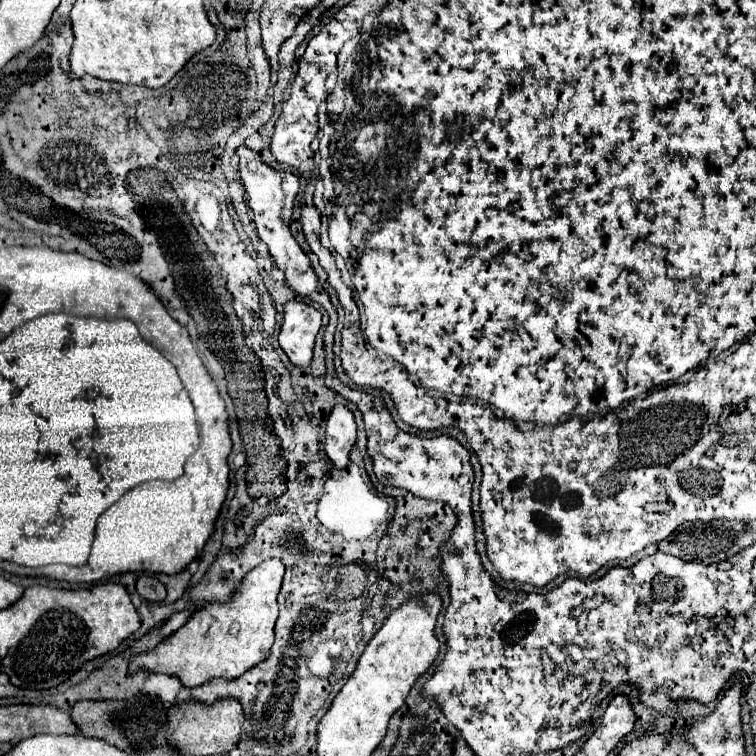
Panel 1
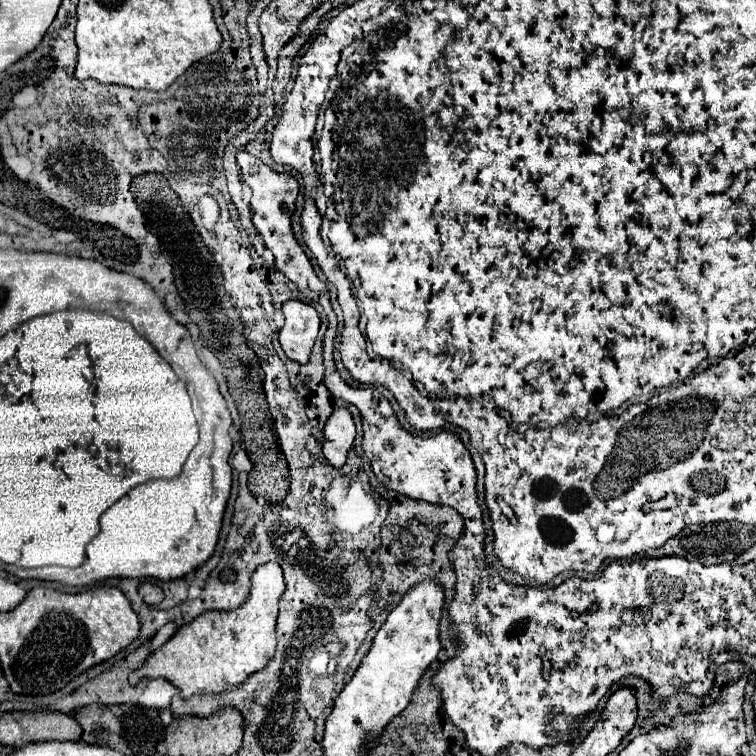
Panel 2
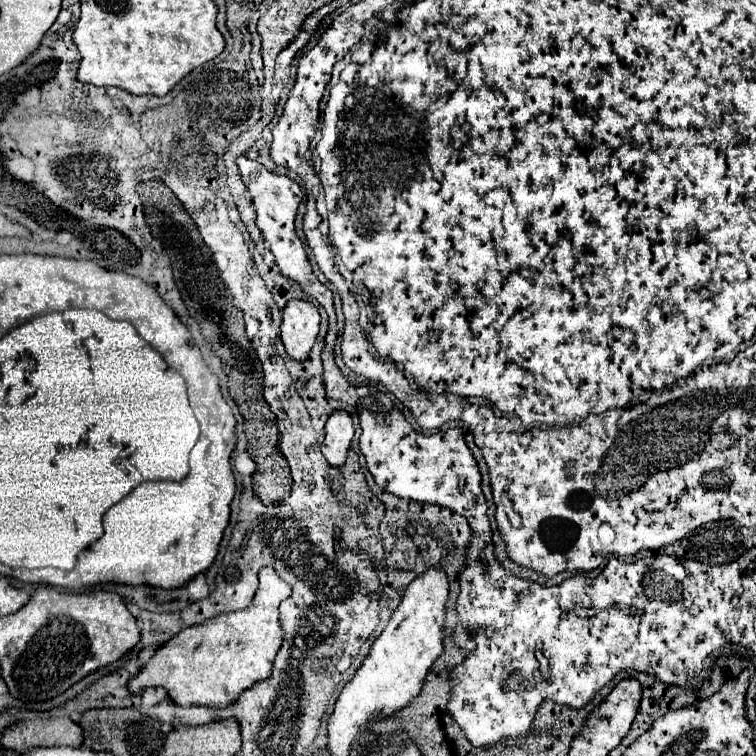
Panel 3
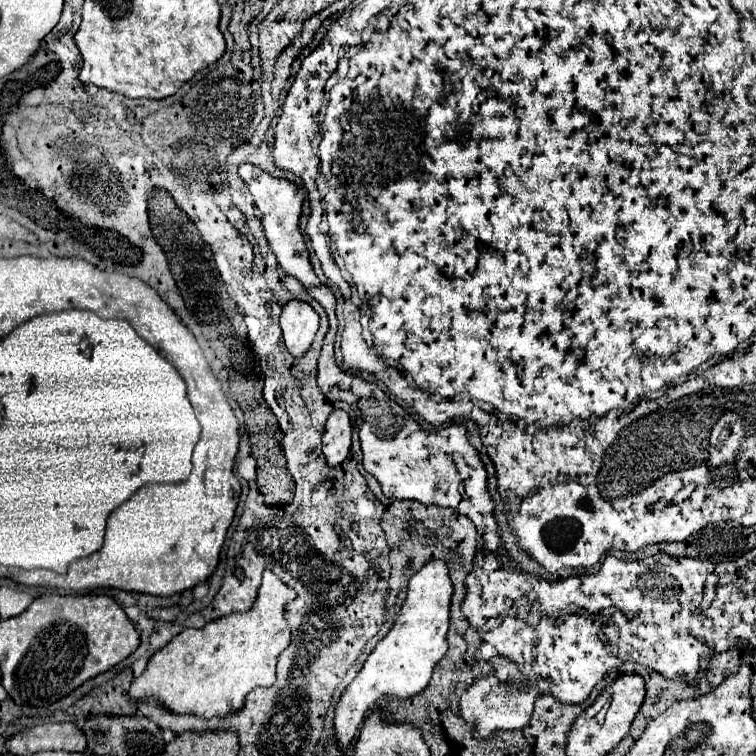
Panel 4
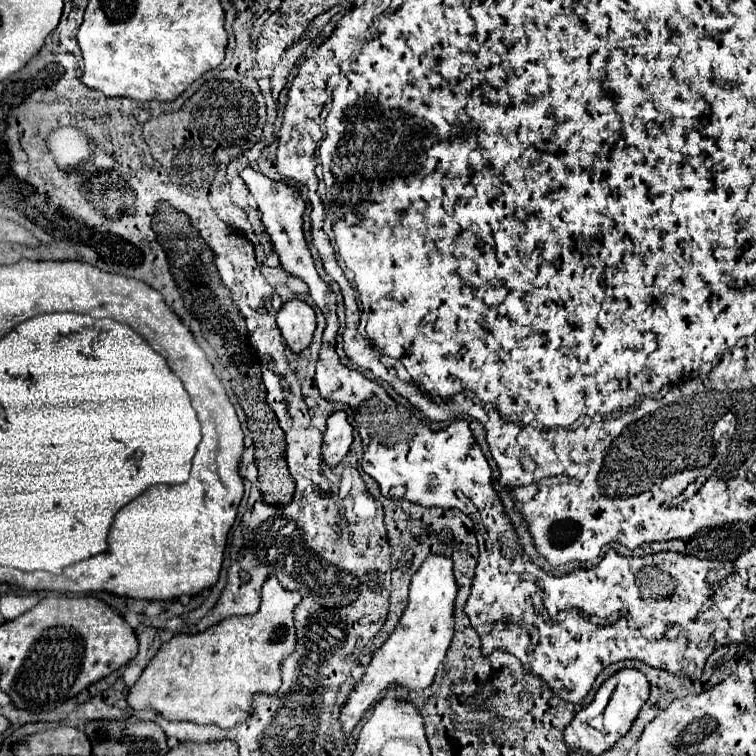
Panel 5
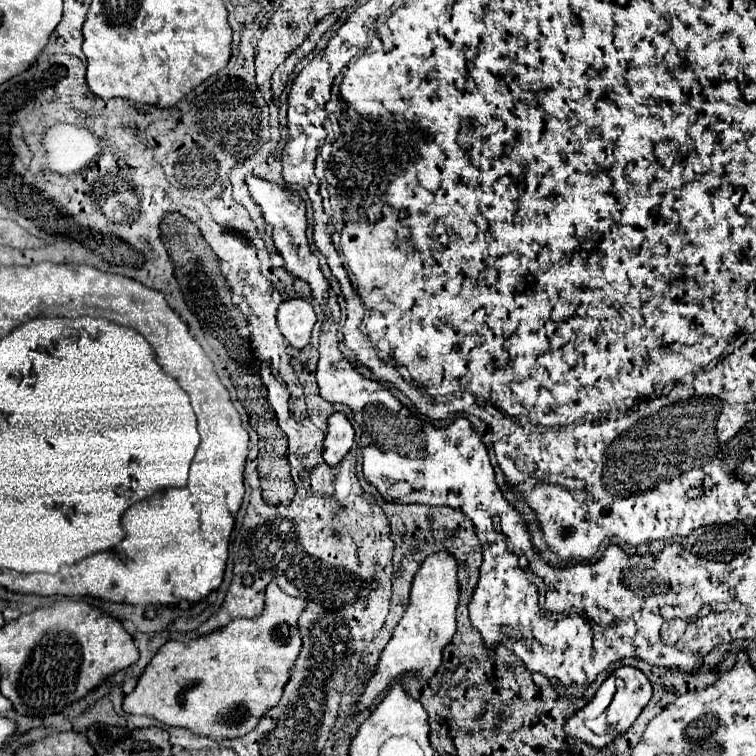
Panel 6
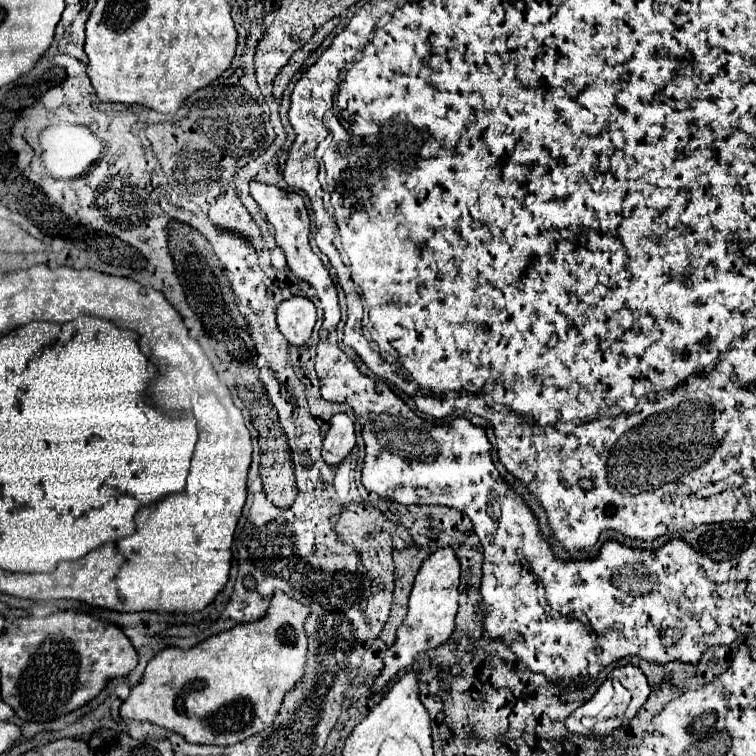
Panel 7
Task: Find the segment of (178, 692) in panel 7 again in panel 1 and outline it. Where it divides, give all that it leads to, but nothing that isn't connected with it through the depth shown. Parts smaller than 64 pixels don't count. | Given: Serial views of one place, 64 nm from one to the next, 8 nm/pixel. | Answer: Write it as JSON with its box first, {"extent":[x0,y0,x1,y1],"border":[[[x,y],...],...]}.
{"extent":[130,558,284,686],"border":[[[270,558],[258,564],[244,576],[230,602],[212,602],[196,610],[182,628],[164,638],[154,650],[132,656],[130,670],[136,672],[146,668],[152,672],[176,674],[184,686],[198,686],[214,676],[238,678],[270,654],[278,618],[276,596],[280,592],[282,576],[284,564],[280,560]]]}

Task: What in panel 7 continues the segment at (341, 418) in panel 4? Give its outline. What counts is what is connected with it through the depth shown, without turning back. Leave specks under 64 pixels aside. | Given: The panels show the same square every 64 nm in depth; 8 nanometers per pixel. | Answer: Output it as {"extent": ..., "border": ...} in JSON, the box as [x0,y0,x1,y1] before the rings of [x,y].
{"extent":[322,414,356,464],"border":[[[334,414],[330,420],[330,430],[324,438],[322,458],[326,464],[340,464],[350,450],[356,446],[354,424],[346,414]]]}

